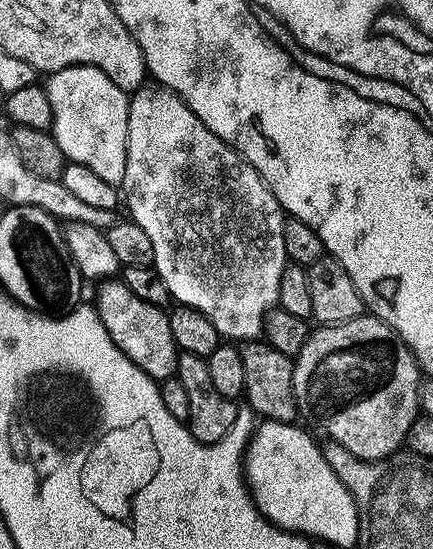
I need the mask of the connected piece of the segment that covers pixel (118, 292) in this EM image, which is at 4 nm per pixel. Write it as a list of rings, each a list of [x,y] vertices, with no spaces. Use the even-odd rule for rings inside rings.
[[[120,278],[99,283],[97,288],[98,316],[104,322],[114,345],[155,382],[171,379],[178,371],[180,349],[174,345],[167,309],[158,308],[152,302],[144,302],[144,298],[136,298],[136,294],[132,294],[132,290],[128,290]]]

